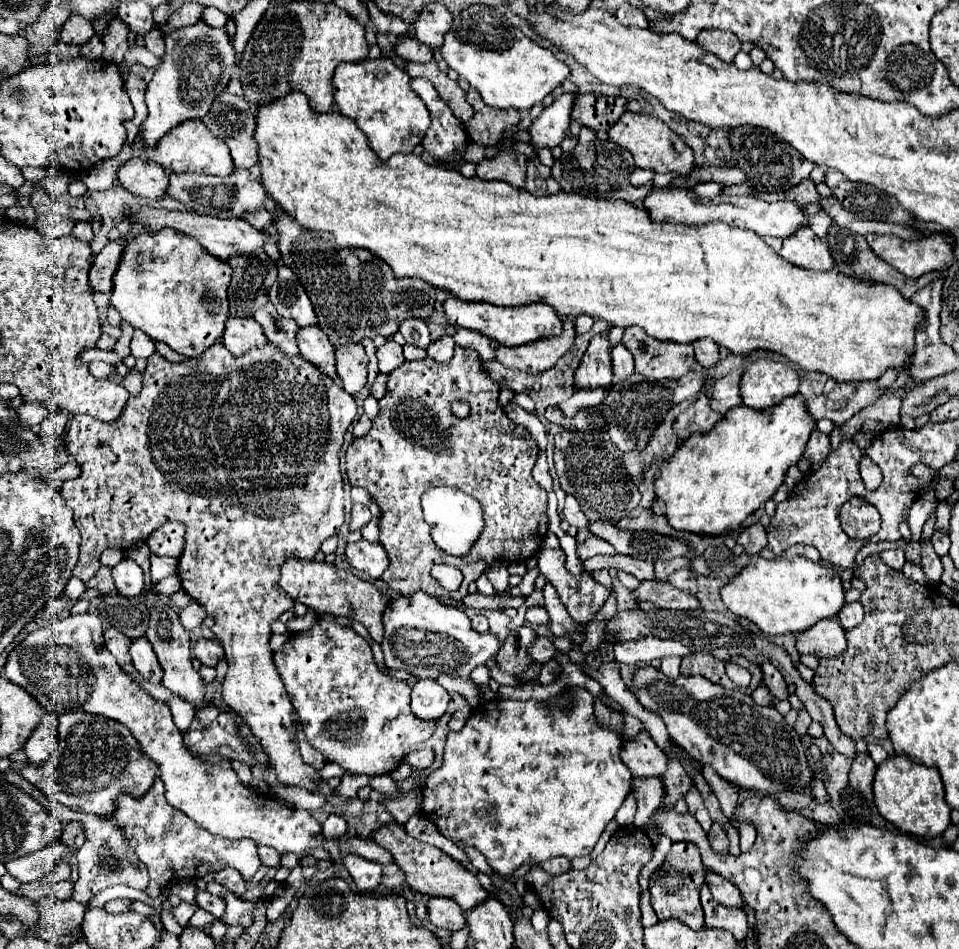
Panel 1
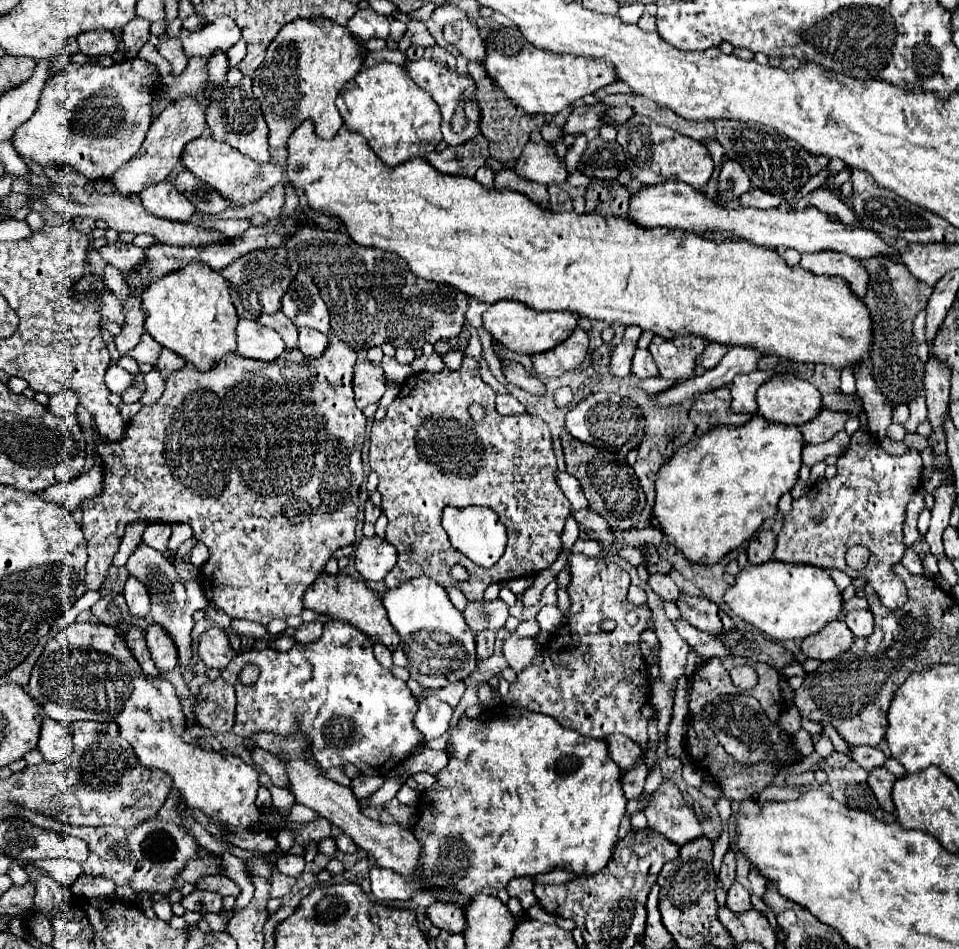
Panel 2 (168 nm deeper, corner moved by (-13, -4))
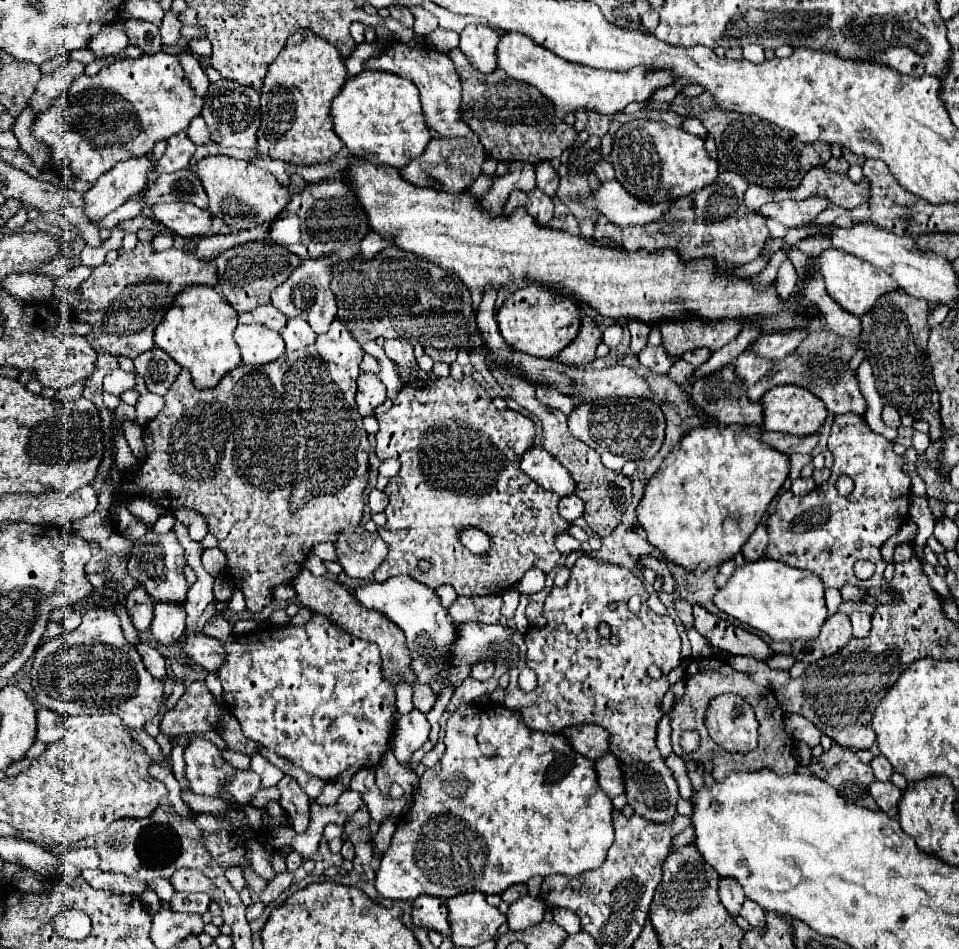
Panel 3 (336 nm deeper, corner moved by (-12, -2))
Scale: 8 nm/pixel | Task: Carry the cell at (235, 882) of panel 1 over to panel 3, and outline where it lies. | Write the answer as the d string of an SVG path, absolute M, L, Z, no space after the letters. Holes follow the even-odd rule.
M179 869L171 875L169 883L175 887L175 891L185 891L185 893L207 893L213 889L213 883L201 875L201 871L195 869Z

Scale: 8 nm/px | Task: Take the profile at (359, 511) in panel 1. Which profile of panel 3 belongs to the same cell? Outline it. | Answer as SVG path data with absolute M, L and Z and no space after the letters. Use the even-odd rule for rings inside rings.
M373 489L373 491L369 493L369 507L371 507L371 513L385 511L387 503L389 503L389 499L387 499L387 495L385 495L383 491L379 491L379 489Z

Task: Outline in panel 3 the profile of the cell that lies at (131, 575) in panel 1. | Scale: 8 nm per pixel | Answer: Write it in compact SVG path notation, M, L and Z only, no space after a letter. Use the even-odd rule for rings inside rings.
M143 587L133 589L127 599L125 599L125 609L133 621L133 627L143 633L151 627L153 621L153 601L147 595L147 591L143 591Z

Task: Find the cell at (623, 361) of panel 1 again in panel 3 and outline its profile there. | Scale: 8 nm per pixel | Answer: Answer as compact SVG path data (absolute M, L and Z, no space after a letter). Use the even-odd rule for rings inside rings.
M647 345L647 347L639 353L639 361L641 361L645 367L649 367L651 371L655 371L655 373L667 373L669 367L677 361L677 357L669 355L663 345L659 345L659 347Z

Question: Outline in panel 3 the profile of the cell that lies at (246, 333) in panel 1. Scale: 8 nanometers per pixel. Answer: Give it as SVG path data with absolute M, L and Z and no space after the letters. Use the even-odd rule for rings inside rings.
M237 325L235 341L241 349L245 365L265 365L279 359L285 351L285 343L279 333L263 325Z

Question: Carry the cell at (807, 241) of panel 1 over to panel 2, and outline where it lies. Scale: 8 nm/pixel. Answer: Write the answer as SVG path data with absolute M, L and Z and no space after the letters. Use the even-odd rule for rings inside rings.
M816 251L816 253L802 253L800 267L816 273L816 275L838 275L844 277L852 291L858 297L864 297L868 285L868 273L860 265L858 259L852 259L838 251Z

